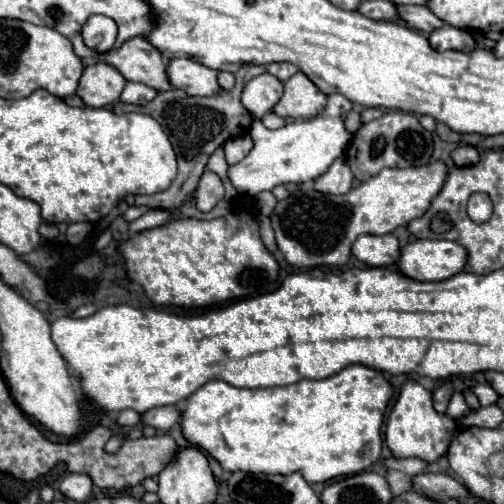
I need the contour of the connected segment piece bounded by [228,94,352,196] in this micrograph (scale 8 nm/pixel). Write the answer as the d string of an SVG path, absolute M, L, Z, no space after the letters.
M330 94L324 112L314 118L296 120L278 130L268 130L260 120L254 120L250 128L254 148L242 162L230 166L228 170L232 186L246 196L256 196L264 190L272 190L278 184L316 180L330 168L336 158L344 156L344 150L352 138L352 134L344 126L344 118L350 110L352 102L348 98L344 98L342 94Z

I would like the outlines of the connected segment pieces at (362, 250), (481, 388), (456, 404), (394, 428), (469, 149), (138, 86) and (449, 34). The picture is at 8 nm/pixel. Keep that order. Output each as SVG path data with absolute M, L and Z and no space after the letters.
M362 234L352 244L352 254L368 266L392 266L398 260L398 240L392 234Z
M478 384L478 386L470 388L470 390L478 396L478 400L480 400L480 404L482 404L482 406L494 404L494 402L496 402L496 398L498 398L498 394L496 394L488 384Z
M454 390L454 394L452 394L452 398L450 398L450 404L448 404L448 416L452 416L452 418L458 418L458 416L462 416L462 414L466 414L466 412L470 412L470 408L466 406L466 402L464 402L464 396L462 396L462 392L460 390Z
M406 382L386 422L386 444L392 450L394 458L420 458L432 464L448 454L448 446L452 440L450 426L456 426L456 422L434 410L430 392L418 386L418 382Z
M460 144L452 150L452 160L456 166L470 166L470 164L476 164L478 162L478 150L474 146L468 146L468 144Z
M128 82L120 100L122 102L132 102L132 104L144 104L144 102L150 102L152 98L156 98L156 90L142 84L142 82Z
M444 26L430 34L430 46L434 50L460 50L460 52L474 52L478 48L476 40L468 30L460 30L454 26Z

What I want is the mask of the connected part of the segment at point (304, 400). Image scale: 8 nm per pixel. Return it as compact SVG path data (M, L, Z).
M350 364L344 370L340 370L338 374L324 378L324 380L300 380L296 384L276 386L276 388L254 388L254 390L250 390L250 388L236 388L224 380L210 380L208 384L204 384L200 390L196 390L186 400L186 406L182 410L182 432L184 432L188 442L202 448L210 456L214 456L222 464L224 470L230 470L230 472L242 470L242 472L250 472L250 474L284 474L284 476L292 474L292 472L302 472L310 484L318 484L318 482L328 482L328 480L338 478L338 476L352 476L352 474L364 472L368 466L372 466L380 458L382 414L384 414L392 394L394 394L394 386L386 380L384 372L368 368L364 364Z

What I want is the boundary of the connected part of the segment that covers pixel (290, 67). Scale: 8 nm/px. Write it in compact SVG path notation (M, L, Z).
M280 62L280 64L270 64L268 66L268 72L272 76L276 76L280 82L286 82L290 76L294 76L298 72L298 68L294 64L288 64L288 62Z

